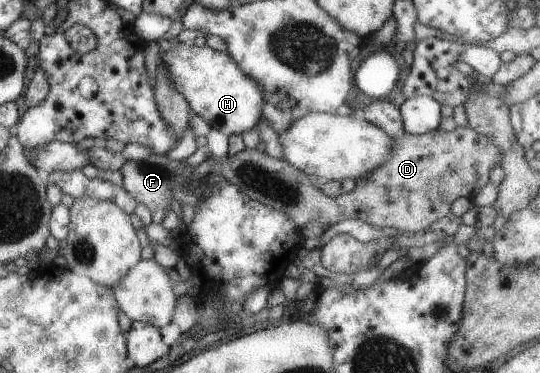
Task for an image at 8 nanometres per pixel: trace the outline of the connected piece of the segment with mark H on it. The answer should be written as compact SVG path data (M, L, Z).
M175 40L173 46L161 54L161 64L163 64L165 72L169 74L173 88L185 98L189 111L201 117L211 129L214 128L229 137L250 130L260 120L261 106L263 106L262 91L259 90L257 82L253 82L249 76L245 76L226 53L208 47L197 48L193 44L185 46Z

